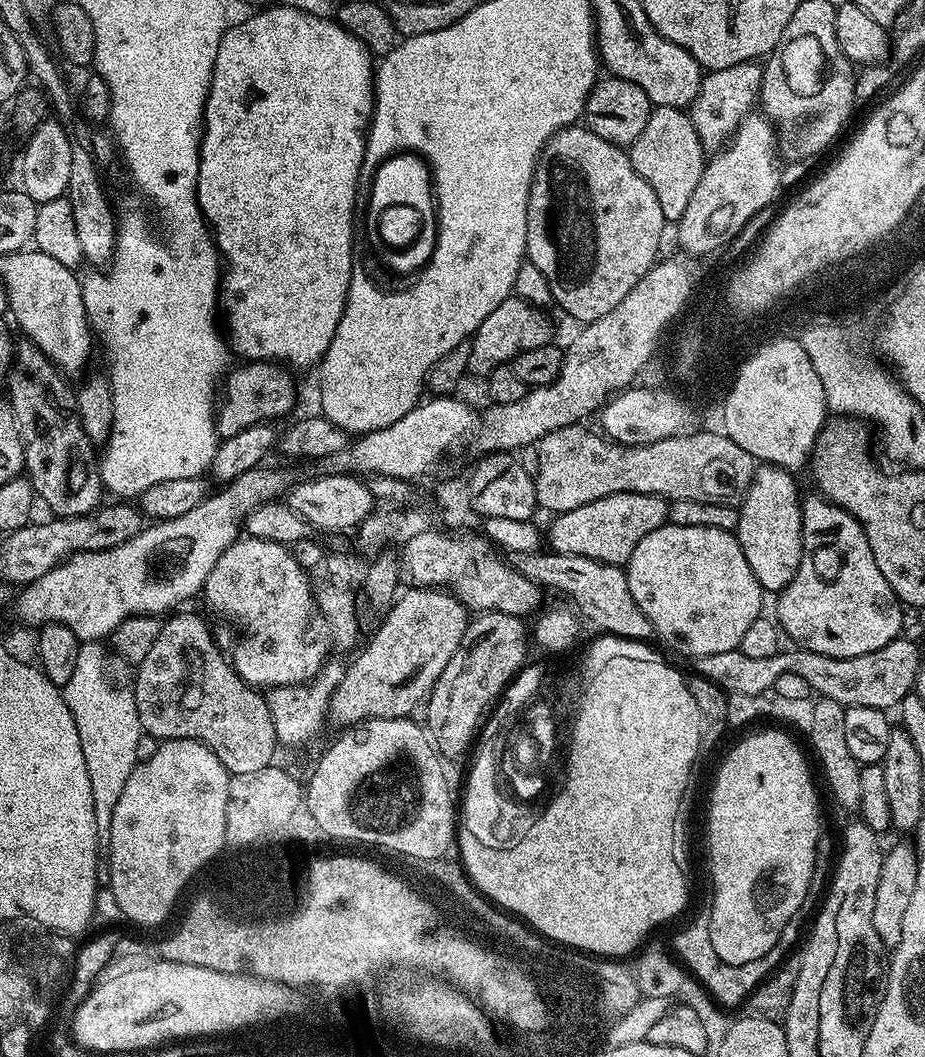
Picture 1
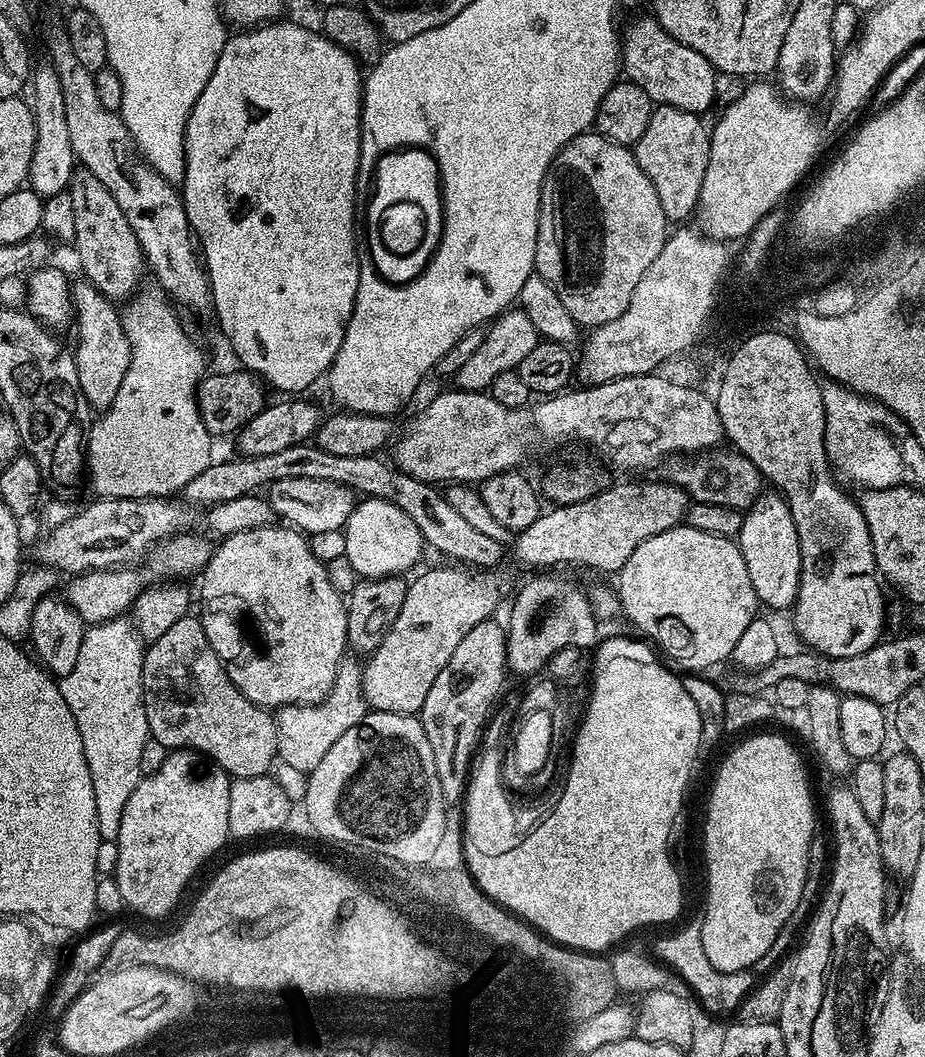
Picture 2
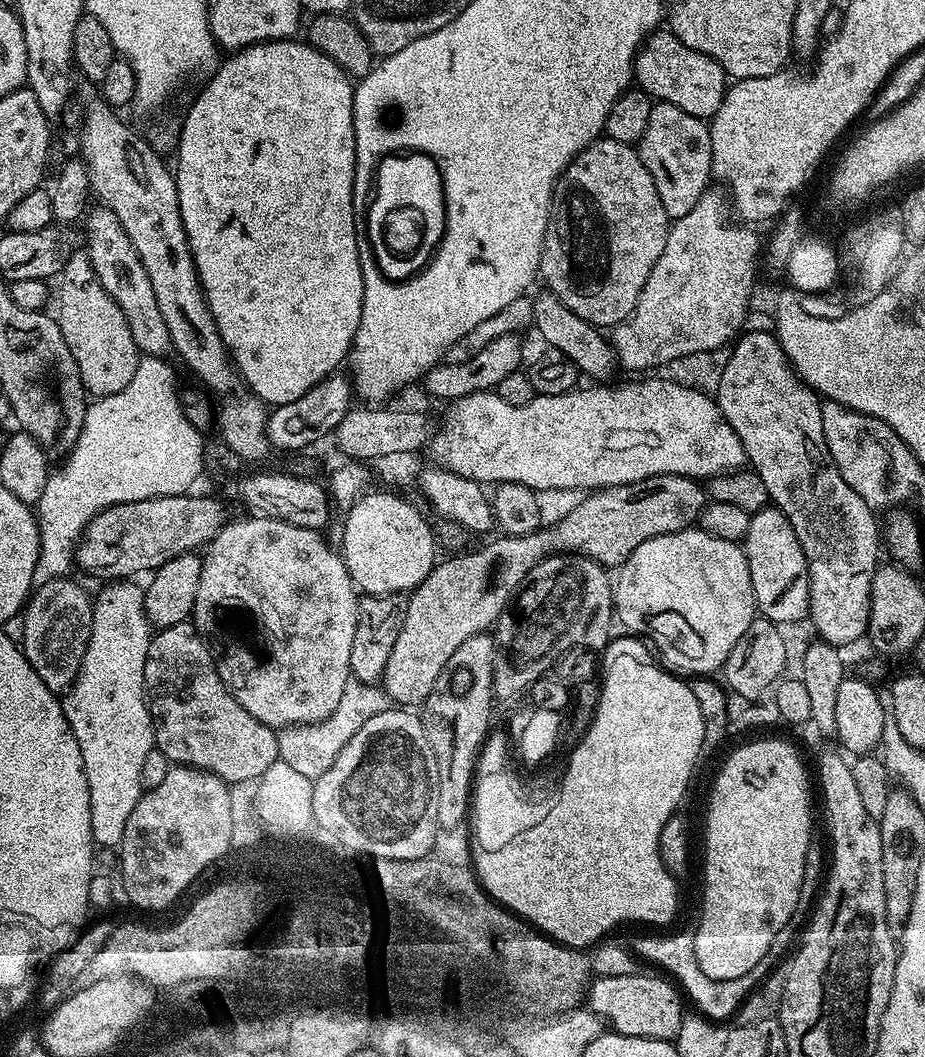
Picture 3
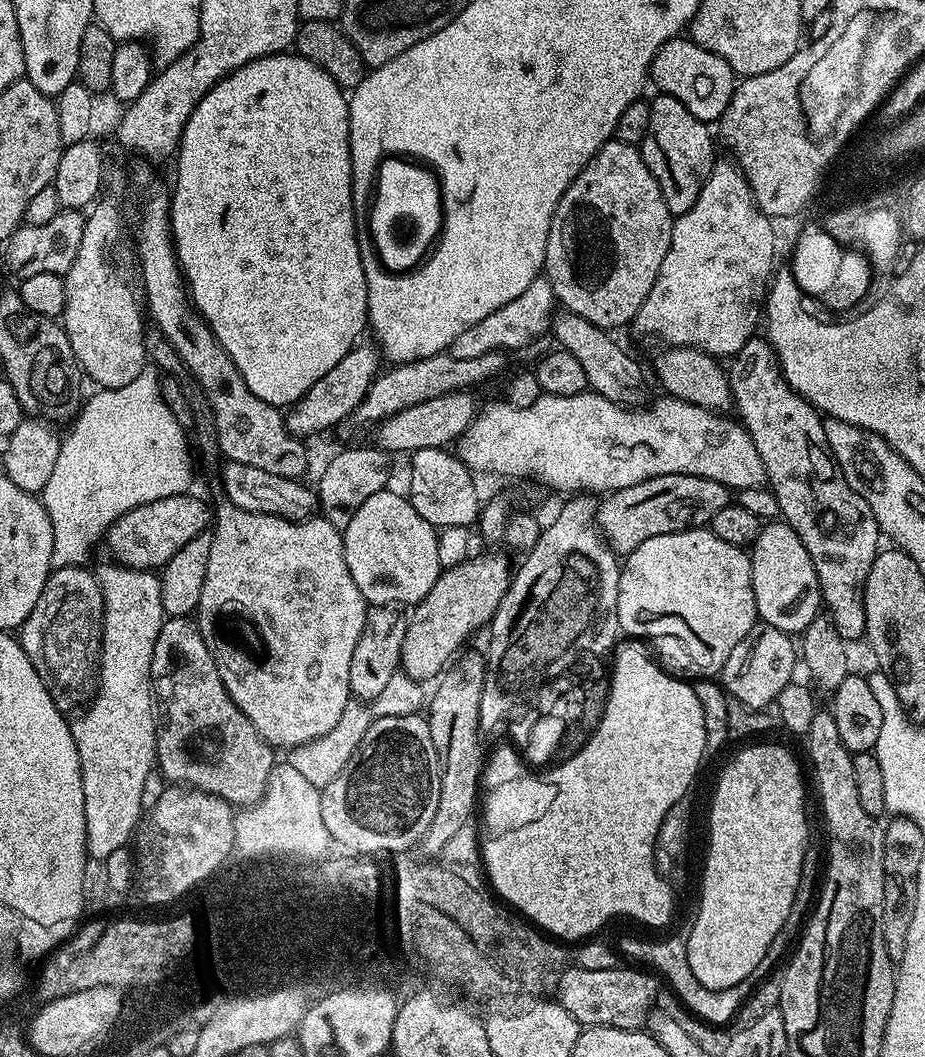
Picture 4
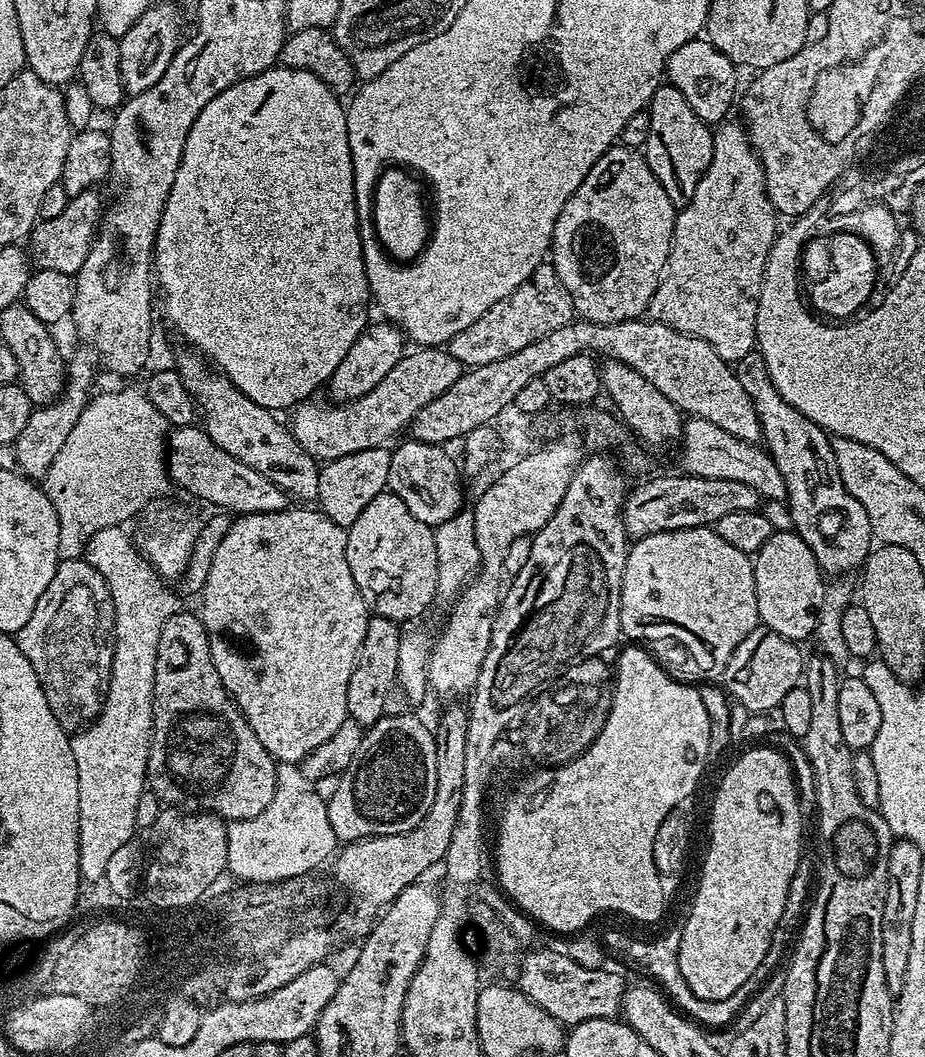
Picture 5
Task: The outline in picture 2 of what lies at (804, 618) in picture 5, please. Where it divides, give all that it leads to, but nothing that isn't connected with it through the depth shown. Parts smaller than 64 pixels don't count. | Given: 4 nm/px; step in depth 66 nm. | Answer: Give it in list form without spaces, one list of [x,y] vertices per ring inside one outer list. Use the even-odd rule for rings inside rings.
[[[761,491],[759,498],[746,509],[738,543],[742,558],[746,558],[746,571],[750,573],[750,582],[754,582],[757,601],[763,607],[765,604],[768,608],[791,609],[796,603],[800,585],[802,554],[790,506],[779,492]]]

